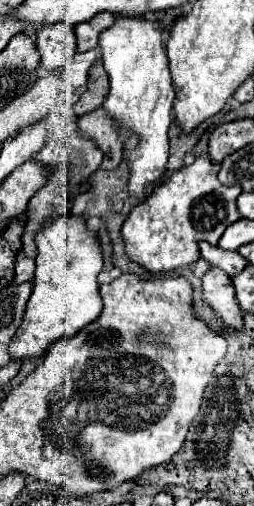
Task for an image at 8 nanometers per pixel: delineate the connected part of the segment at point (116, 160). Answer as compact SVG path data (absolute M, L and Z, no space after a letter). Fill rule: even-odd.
M98 108L96 112L90 112L88 116L78 118L80 134L102 150L102 170L114 170L122 162L122 144L116 140L116 124L104 116L104 110Z

